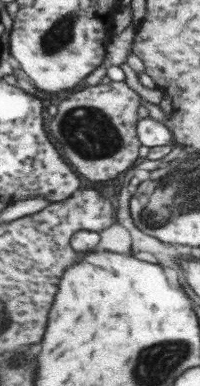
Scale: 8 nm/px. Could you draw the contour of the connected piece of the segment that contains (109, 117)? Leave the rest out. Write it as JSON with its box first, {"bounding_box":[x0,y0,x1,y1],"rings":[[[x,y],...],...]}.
{"bounding_box":[47,81,143,183],"rings":[[[125,81],[91,85],[76,91],[58,104],[57,117],[49,119],[47,130],[56,138],[57,144],[63,149],[64,157],[71,162],[71,166],[75,166],[75,170],[79,170],[79,174],[83,174],[89,181],[113,183],[141,159],[140,151],[143,144],[138,137],[139,106],[141,96],[131,86],[127,86]]]}

